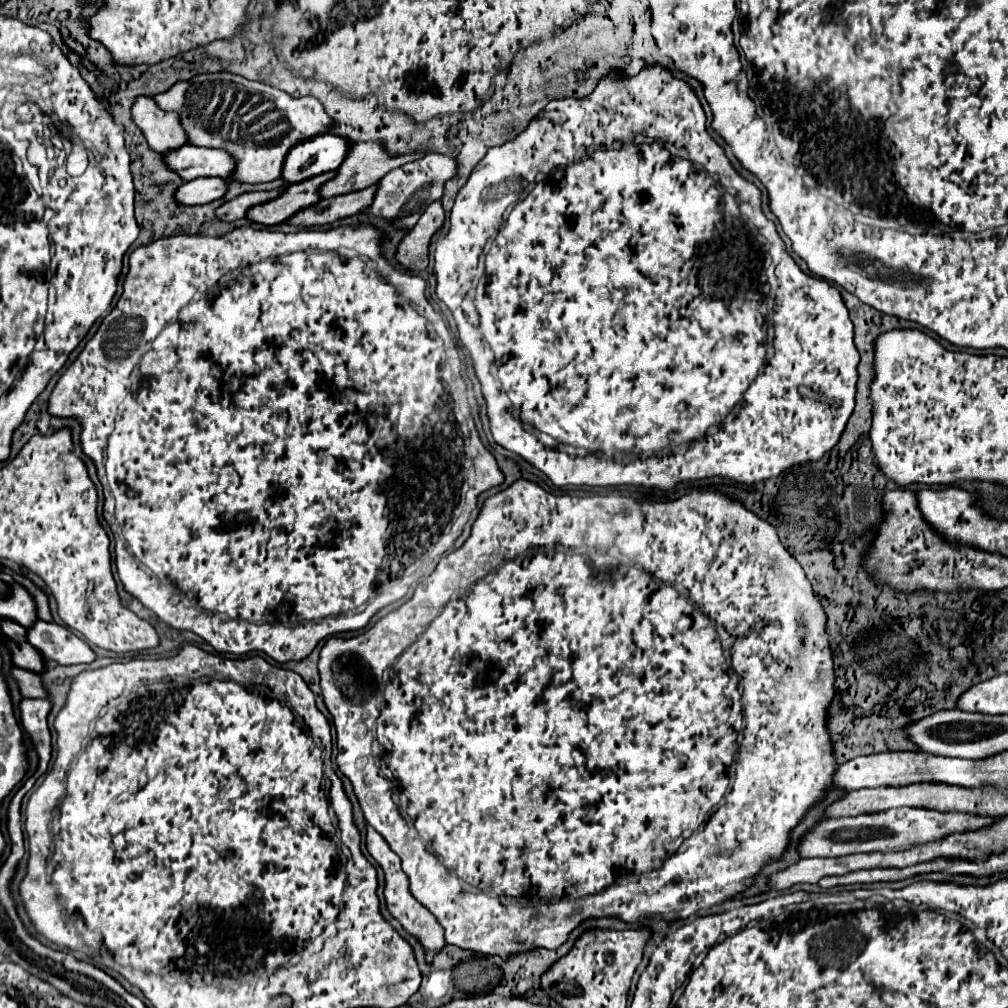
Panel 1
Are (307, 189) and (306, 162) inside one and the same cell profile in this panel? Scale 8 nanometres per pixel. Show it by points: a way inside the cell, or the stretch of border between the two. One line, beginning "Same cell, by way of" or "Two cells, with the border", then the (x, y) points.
Two cells, with the border (286, 184), (300, 183), (302, 182), (302, 180), (312, 179), (314, 176), (319, 176), (320, 174), (335, 171)

